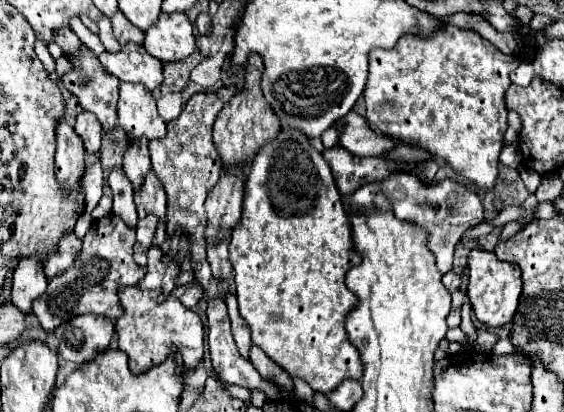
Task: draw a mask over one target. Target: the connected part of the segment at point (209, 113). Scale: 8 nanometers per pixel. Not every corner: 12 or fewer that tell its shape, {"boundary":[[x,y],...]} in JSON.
{"boundary":[[233,87],[193,95],[149,141],[167,213],[187,211],[191,265],[211,281],[203,231],[209,191],[221,177],[211,139]]}

